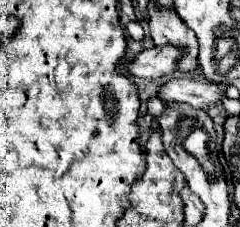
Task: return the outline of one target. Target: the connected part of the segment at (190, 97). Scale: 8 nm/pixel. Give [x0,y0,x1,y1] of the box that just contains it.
[157,78,223,108]

